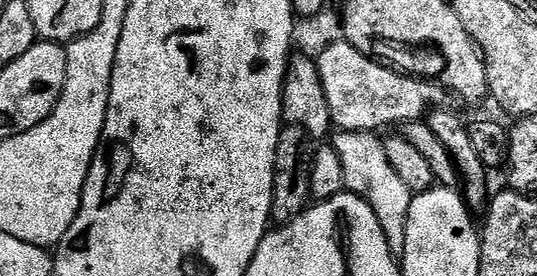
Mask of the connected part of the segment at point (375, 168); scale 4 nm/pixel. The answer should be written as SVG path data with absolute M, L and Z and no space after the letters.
M340 131L335 134L335 137L334 144L338 155L342 155L342 169L346 174L345 190L358 195L366 203L370 203L370 207L376 212L382 223L382 231L390 243L392 252L397 255L403 254L406 247L406 219L414 194L406 187L397 171L394 171L394 167L387 161L384 141L381 138L376 138L379 136L372 131L367 133Z

